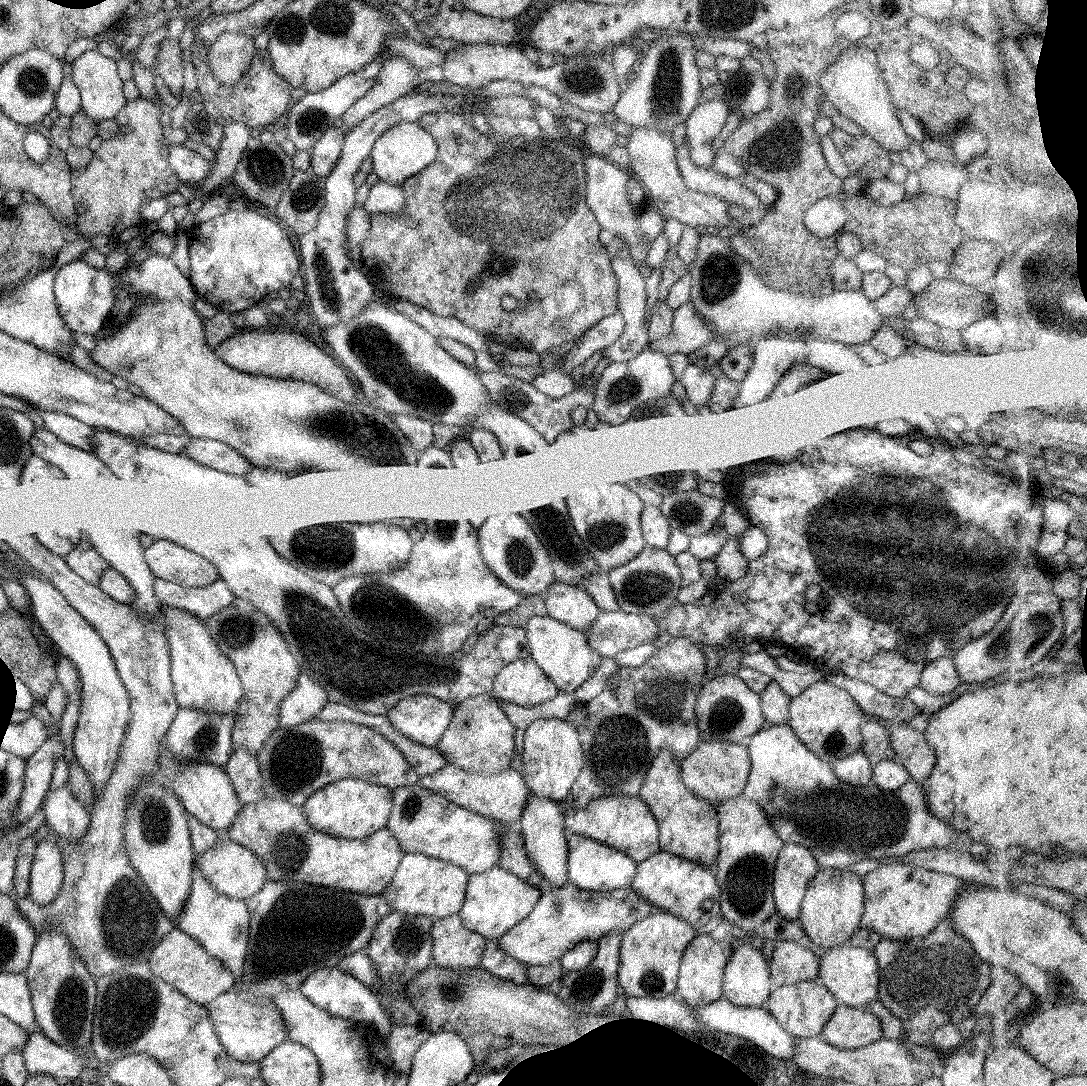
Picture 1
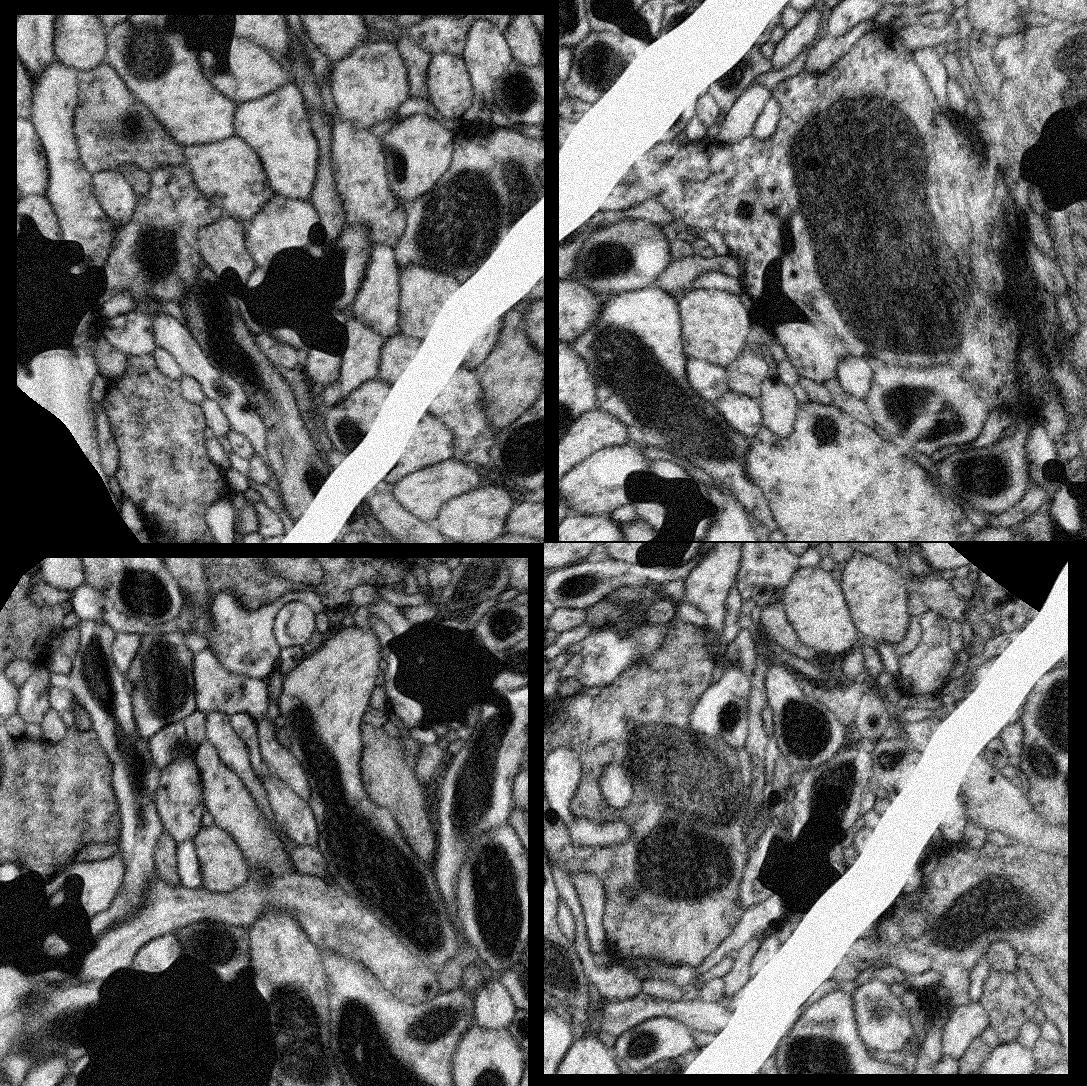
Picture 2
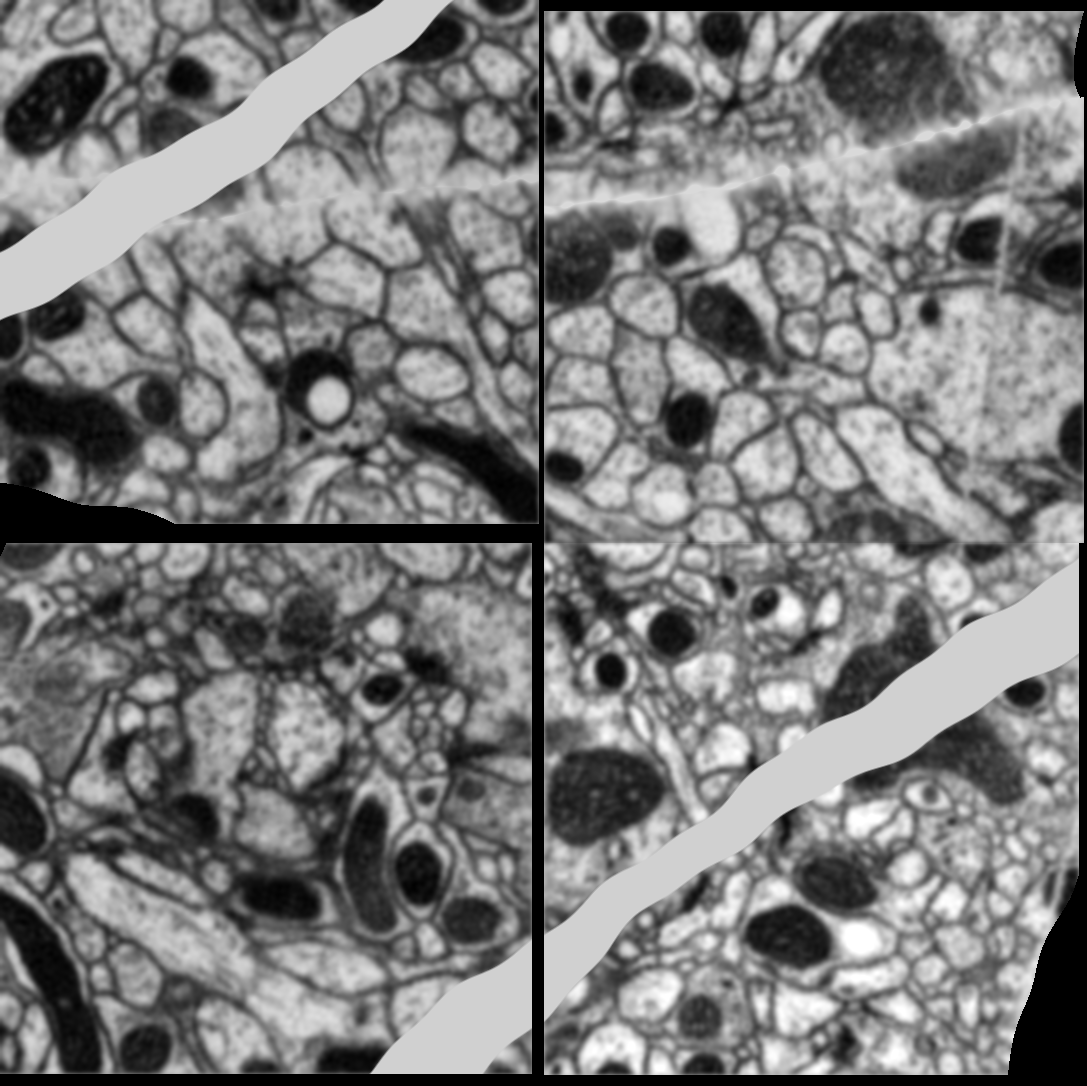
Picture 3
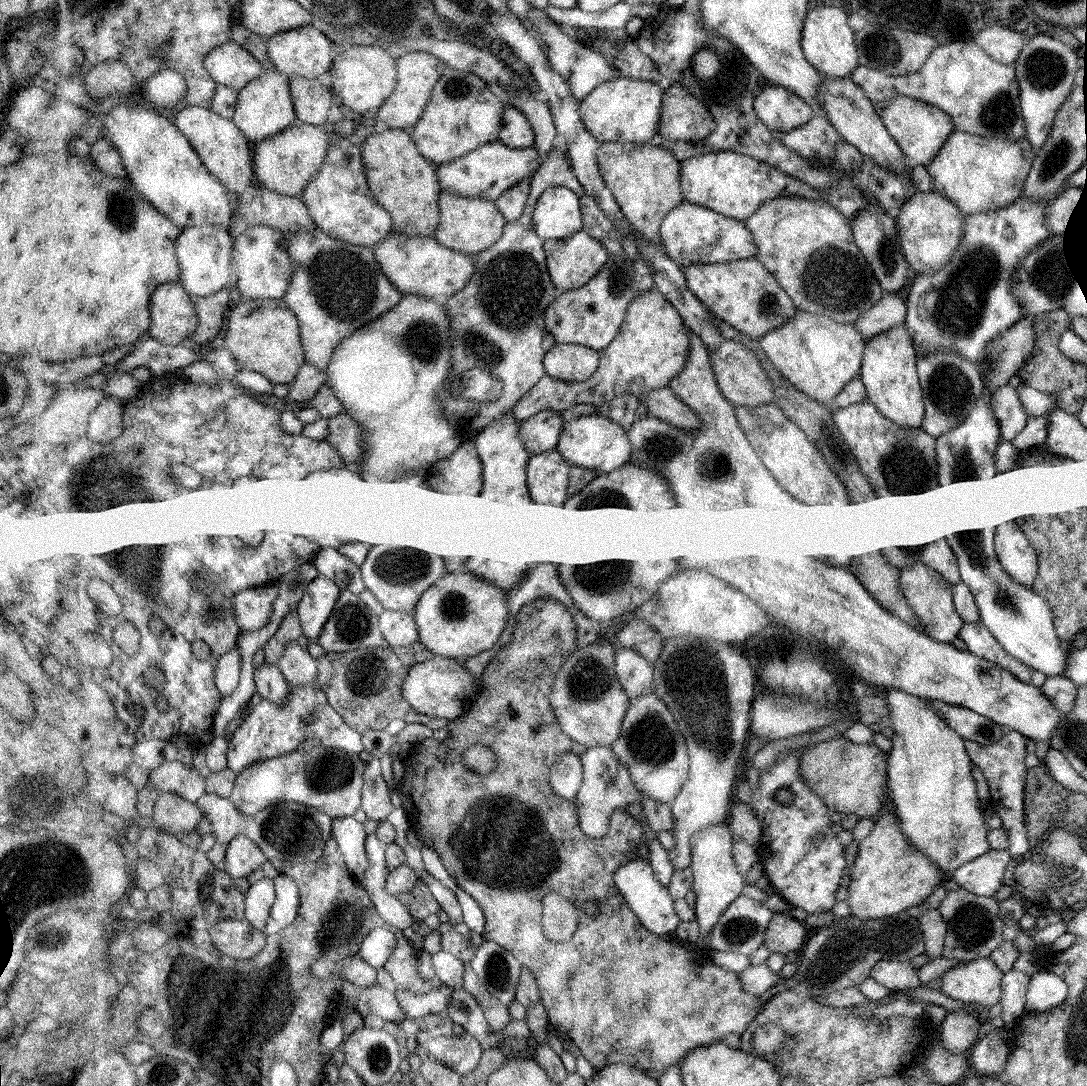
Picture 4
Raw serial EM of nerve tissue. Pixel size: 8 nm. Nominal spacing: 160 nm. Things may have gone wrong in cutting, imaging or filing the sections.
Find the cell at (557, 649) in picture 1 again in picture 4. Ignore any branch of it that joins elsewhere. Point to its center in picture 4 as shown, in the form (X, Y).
(591, 441)

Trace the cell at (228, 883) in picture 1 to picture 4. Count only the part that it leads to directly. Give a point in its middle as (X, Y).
(929, 228)

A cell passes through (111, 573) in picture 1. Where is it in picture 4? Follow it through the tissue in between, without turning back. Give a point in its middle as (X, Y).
(900, 464)

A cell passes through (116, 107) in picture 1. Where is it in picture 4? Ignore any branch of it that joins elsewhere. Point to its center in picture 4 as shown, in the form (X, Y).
(978, 982)

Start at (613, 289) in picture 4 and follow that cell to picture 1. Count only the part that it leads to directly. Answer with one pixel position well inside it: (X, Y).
(550, 761)

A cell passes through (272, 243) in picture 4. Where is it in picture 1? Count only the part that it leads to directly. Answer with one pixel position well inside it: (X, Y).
(854, 769)

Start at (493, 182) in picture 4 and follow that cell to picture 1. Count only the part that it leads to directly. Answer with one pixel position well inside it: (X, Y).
(670, 884)

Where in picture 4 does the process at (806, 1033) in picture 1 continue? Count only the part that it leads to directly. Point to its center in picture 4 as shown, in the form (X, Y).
(309, 53)

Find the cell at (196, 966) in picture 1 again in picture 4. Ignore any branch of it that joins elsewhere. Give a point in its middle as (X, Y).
(979, 176)

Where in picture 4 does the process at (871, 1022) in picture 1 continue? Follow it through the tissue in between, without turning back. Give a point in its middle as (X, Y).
(264, 11)

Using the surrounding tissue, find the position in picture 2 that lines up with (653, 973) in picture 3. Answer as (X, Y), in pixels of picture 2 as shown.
(646, 1018)

